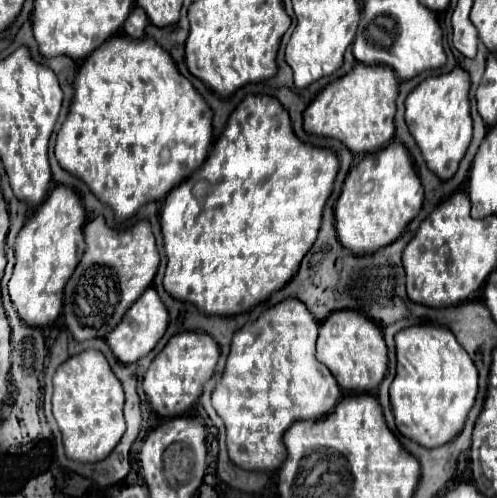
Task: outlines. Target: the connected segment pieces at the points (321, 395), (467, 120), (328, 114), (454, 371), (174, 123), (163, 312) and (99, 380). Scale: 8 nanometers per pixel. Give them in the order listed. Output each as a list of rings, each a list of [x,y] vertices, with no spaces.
[[[288,297],[280,301],[276,307],[264,311],[254,323],[248,323],[234,333],[226,369],[212,391],[212,405],[226,425],[228,455],[236,465],[256,471],[278,469],[286,455],[282,439],[286,427],[290,427],[290,423],[300,417],[310,419],[326,417],[342,397],[342,391],[334,375],[314,355],[318,327],[320,323],[312,317],[308,307],[300,299]]]
[[[454,67],[450,73],[424,79],[406,97],[406,125],[414,135],[430,171],[442,179],[454,177],[454,171],[458,169],[458,163],[472,139],[470,87],[470,73],[462,67]]]
[[[356,63],[350,73],[328,83],[304,111],[304,131],[342,141],[352,153],[382,149],[394,137],[398,79],[390,67]]]
[[[412,325],[394,337],[396,341],[396,377],[390,387],[394,421],[398,431],[424,445],[440,447],[454,439],[476,401],[478,369],[452,329],[444,325]]]
[[[116,35],[84,59],[74,81],[74,99],[68,117],[56,137],[54,153],[66,171],[80,177],[102,203],[112,207],[118,221],[126,221],[142,205],[164,197],[182,179],[192,175],[204,163],[210,145],[212,109],[178,71],[172,55],[152,37],[128,39],[126,35]]]
[[[148,287],[140,295],[140,299],[130,307],[130,311],[124,315],[124,319],[110,331],[110,335],[106,339],[108,339],[110,349],[122,363],[134,363],[136,359],[146,355],[158,343],[158,339],[164,335],[166,327],[168,327],[168,309],[164,307],[156,289]]]
[[[86,349],[68,357],[54,375],[52,413],[64,437],[66,455],[74,461],[96,463],[104,459],[120,441],[126,429],[124,389],[112,373],[102,351]]]

